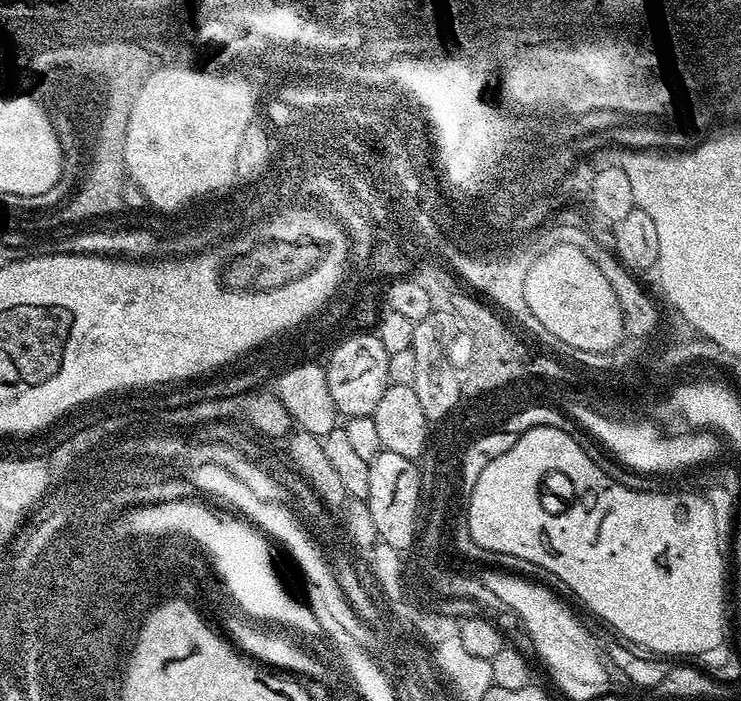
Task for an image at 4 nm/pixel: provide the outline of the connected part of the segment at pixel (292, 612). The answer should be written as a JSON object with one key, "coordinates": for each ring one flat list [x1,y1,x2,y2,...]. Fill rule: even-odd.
{"coordinates":[[208,516,208,520,204,520,204,528,208,528,208,532,204,532,204,544,208,544,222,574,222,585,230,587,231,599,235,603,244,604,250,609,250,614,258,619,276,616,276,620,288,620,288,624,296,624,296,628,320,628,319,624,312,624,315,614,311,607,307,603,303,604,288,589,283,574,272,561,273,541,255,524,239,524,238,517,234,520,216,520,216,516]]}

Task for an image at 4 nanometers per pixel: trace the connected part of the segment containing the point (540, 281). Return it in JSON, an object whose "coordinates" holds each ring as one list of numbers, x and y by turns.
{"coordinates":[[559,248,549,253,545,260,527,265,524,296,531,313,539,319,541,329,548,331,558,343,568,348,577,348,577,353,611,353,618,347,619,340,624,338,623,310,619,308,616,292,606,280,606,275,602,274,600,266,582,249]]}

